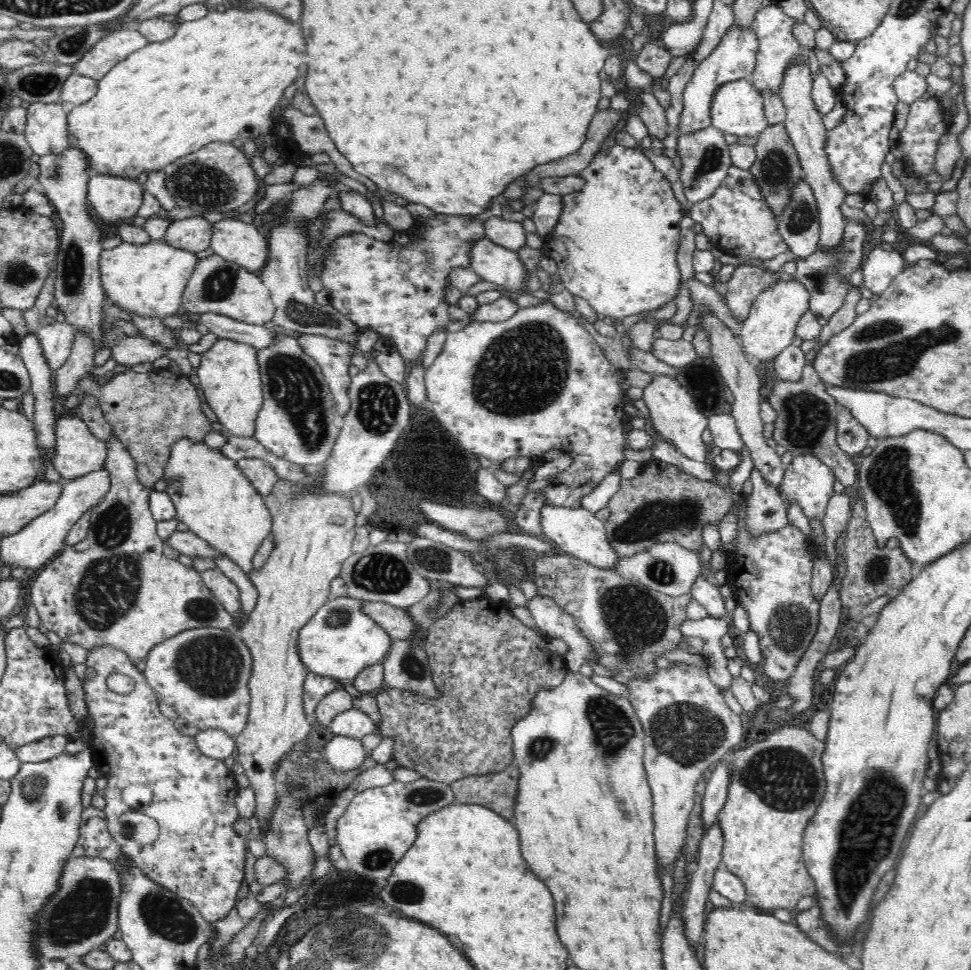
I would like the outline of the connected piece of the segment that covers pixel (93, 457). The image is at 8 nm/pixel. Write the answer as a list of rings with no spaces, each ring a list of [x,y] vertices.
[[[76,416],[57,418],[53,425],[53,445],[50,447],[49,464],[54,472],[66,481],[84,476],[85,474],[104,470],[107,458],[107,446],[96,441],[89,431],[86,423]]]

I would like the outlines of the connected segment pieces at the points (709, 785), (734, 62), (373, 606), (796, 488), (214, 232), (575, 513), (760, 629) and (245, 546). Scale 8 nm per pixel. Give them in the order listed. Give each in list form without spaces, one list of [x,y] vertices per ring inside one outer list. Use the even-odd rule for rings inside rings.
[[[720,763],[712,766],[706,772],[706,784],[701,792],[700,820],[702,832],[706,834],[710,830],[710,826],[715,824],[717,812],[725,800],[727,791],[727,774],[729,768]]]
[[[738,21],[730,23],[728,30],[722,34],[720,42],[713,46],[713,49],[700,59],[693,68],[689,81],[683,88],[683,111],[679,128],[682,131],[693,131],[702,127],[711,126],[709,117],[709,102],[716,86],[730,79],[738,77],[750,78],[755,67],[755,56],[759,41],[751,26],[743,28]]]
[[[365,600],[361,602],[359,611],[374,621],[388,636],[400,639],[413,639],[413,624],[405,615],[404,609],[391,604]]]
[[[816,454],[793,455],[792,462],[783,469],[781,483],[779,484],[779,493],[787,502],[796,502],[800,505],[807,519],[824,519],[828,500],[834,494],[834,474],[829,466]]]
[[[224,218],[211,222],[209,227],[209,247],[216,254],[259,273],[267,257],[267,242],[254,223]]]
[[[544,501],[544,506],[538,510],[538,524],[542,528],[544,538],[556,542],[560,550],[574,555],[597,567],[611,569],[617,554],[610,548],[602,520],[598,520],[588,508],[580,505],[560,505]]]
[[[731,498],[732,506],[725,517],[736,517],[736,536],[728,544],[728,585],[737,606],[748,616],[748,628],[758,638],[762,653],[762,670],[771,679],[786,682],[793,674],[800,656],[814,634],[818,622],[818,599],[811,589],[812,563],[804,532],[786,523],[777,529],[752,533],[747,524],[747,499]]]
[[[180,440],[172,446],[163,479],[178,522],[203,538],[215,552],[238,564],[245,573],[254,572],[256,569],[250,566],[250,561],[262,541],[270,536],[272,516],[261,494],[238,470],[235,461],[222,457],[220,450],[204,442]]]

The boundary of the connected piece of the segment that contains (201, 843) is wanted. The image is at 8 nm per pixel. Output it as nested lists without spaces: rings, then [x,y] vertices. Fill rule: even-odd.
[[[105,642],[88,648],[84,662],[94,668],[96,675],[90,680],[80,679],[80,688],[84,692],[86,716],[90,716],[92,722],[89,737],[91,759],[102,776],[106,777],[106,788],[101,791],[109,835],[120,847],[124,858],[130,858],[148,878],[192,903],[208,923],[216,922],[228,916],[229,908],[237,903],[237,892],[245,877],[246,841],[234,829],[234,822],[241,818],[234,801],[239,789],[234,774],[224,761],[204,756],[197,749],[192,736],[182,734],[172,719],[160,713],[156,693],[148,686],[144,674],[128,654]],[[112,673],[130,676],[134,680],[134,690],[119,694],[108,689],[106,679]],[[131,783],[144,784],[152,792],[150,802],[140,804],[133,810],[121,797],[122,790]]]

